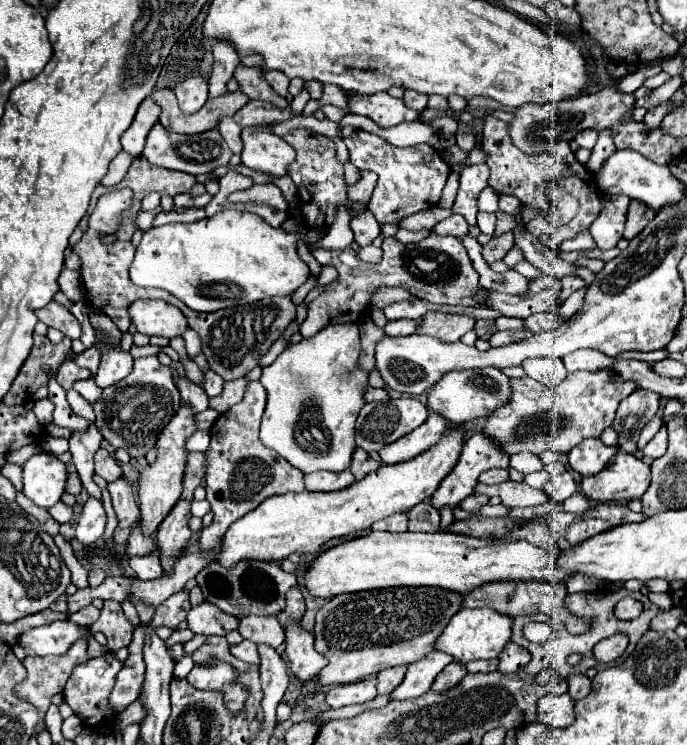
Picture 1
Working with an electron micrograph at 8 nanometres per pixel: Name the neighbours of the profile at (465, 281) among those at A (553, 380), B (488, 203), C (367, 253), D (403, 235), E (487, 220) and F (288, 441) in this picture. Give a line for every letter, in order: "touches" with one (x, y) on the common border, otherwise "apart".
A: apart
B: apart
C: touches (372, 261)
D: touches (410, 243)
E: apart
F: touches (329, 324)

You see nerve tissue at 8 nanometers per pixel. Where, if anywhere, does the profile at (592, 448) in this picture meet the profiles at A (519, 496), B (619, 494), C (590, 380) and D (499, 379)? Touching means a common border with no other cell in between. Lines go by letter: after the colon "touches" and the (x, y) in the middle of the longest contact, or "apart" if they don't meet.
A: apart
B: touches (603, 466)
C: touches (582, 440)
D: apart

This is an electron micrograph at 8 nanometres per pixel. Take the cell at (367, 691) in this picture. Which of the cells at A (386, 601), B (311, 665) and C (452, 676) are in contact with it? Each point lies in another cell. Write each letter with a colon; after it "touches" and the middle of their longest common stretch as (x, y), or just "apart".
A: touches (349, 682)
B: apart
C: apart

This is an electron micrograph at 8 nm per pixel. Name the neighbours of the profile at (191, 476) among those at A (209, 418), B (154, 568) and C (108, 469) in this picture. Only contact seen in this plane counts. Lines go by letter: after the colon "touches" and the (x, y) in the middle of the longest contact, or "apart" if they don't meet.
A: apart
B: apart
C: apart

